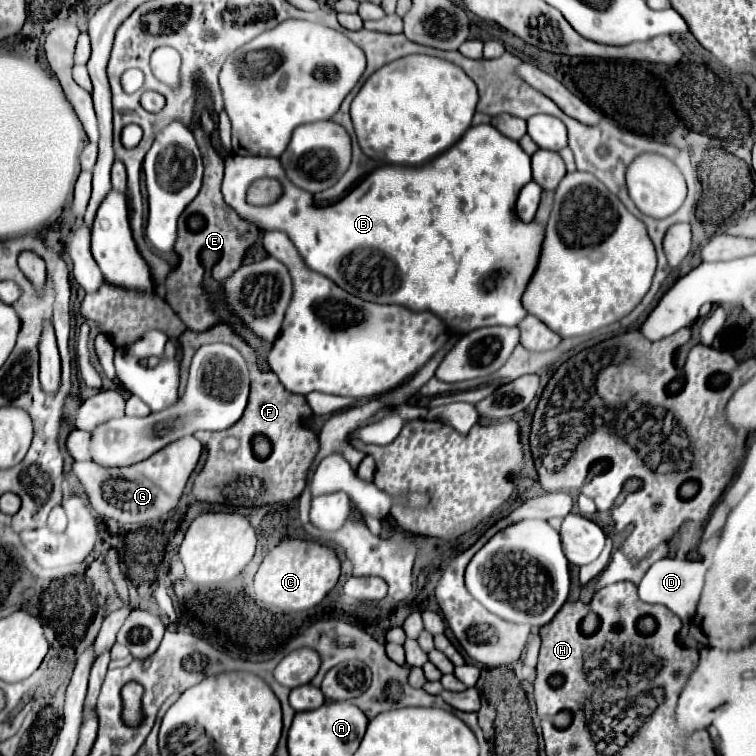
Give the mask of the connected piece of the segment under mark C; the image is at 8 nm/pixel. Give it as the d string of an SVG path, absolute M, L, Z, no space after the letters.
M286 539L270 549L254 577L256 599L282 611L306 611L316 607L340 577L340 559L334 549L316 541Z

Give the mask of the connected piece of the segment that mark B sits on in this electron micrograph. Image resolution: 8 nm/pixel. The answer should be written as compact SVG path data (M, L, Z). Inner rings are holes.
M476 125L476 127L470 127L466 133L464 133L464 137L454 145L454 147L450 147L448 151L444 151L442 155L438 155L436 159L432 159L432 161L428 161L428 163L424 163L424 165L420 165L420 167L400 167L400 165L384 165L384 167L378 167L378 169L374 169L362 183L358 183L346 197L342 197L340 201L336 201L336 203L332 203L332 205L326 205L326 207L316 207L314 205L314 199L312 199L312 193L306 193L304 189L298 189L294 183L290 183L290 179L286 177L286 173L284 173L284 169L282 169L282 163L280 163L280 159L270 159L270 157L240 157L240 155L228 155L226 159L224 159L224 165L226 165L226 171L224 171L224 181L222 181L222 195L224 195L224 201L244 219L244 221L254 221L254 225L261 231L272 231L272 230L280 230L284 231L284 233L288 233L288 237L290 237L290 241L296 245L296 249L300 251L300 255L302 255L302 259L306 261L306 265L312 269L312 271L316 271L316 273L322 273L322 275L326 275L328 279L332 279L338 287L342 287L344 291L348 291L348 293L352 293L352 295L356 295L356 297L360 297L360 299L364 299L364 301L372 301L372 303L394 303L394 305L402 305L402 307L406 307L406 309L410 309L410 311L430 311L430 313L434 313L434 315L438 315L446 325L448 325L448 331L450 333L462 333L462 336L458 339L462 339L464 337L464 333L470 333L470 331L474 331L474 329L482 329L482 327L492 327L490 325L499 326L499 327L513 327L518 325L518 321L522 319L522 317L526 317L526 309L522 307L522 303L520 303L520 297L522 297L522 293L524 293L524 289L526 289L526 285L528 285L528 281L530 281L530 277L532 277L532 273L534 273L534 269L536 269L536 265L538 265L538 257L540 257L540 247L542 247L542 239L544 239L544 229L540 227L535 221L530 223L524 223L518 219L515 214L515 203L518 199L518 195L520 190L522 189L522 185L526 185L526 183L530 183L532 181L532 170L531 170L531 157L526 155L524 151L522 151L522 147L516 143L516 141L510 141L508 137L502 137L502 133L498 133L498 129L494 129L492 125ZM260 177L274 177L274 179L278 179L280 183L282 183L282 187L284 187L284 193L282 193L282 197L276 201L276 203L272 203L272 205L266 205L266 207L254 207L254 205L248 205L246 203L246 189L248 189L248 185L252 183L252 181L256 181L256 179L260 179Z

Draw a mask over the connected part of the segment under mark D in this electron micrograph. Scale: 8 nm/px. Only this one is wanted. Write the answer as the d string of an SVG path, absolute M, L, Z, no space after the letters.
M666 557L666 559L652 563L652 567L646 571L646 575L642 577L642 581L638 585L638 595L646 603L660 603L660 605L668 607L672 613L676 613L678 617L688 617L688 613L680 613L680 609L696 609L696 603L698 603L702 587L704 587L704 575L706 575L704 563L702 565L698 563L696 571L692 571L692 561Z

